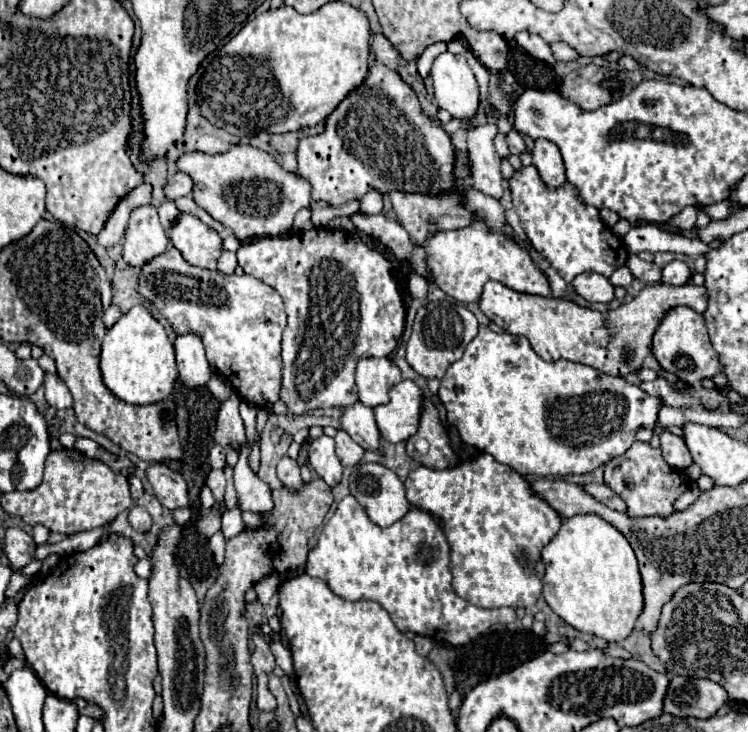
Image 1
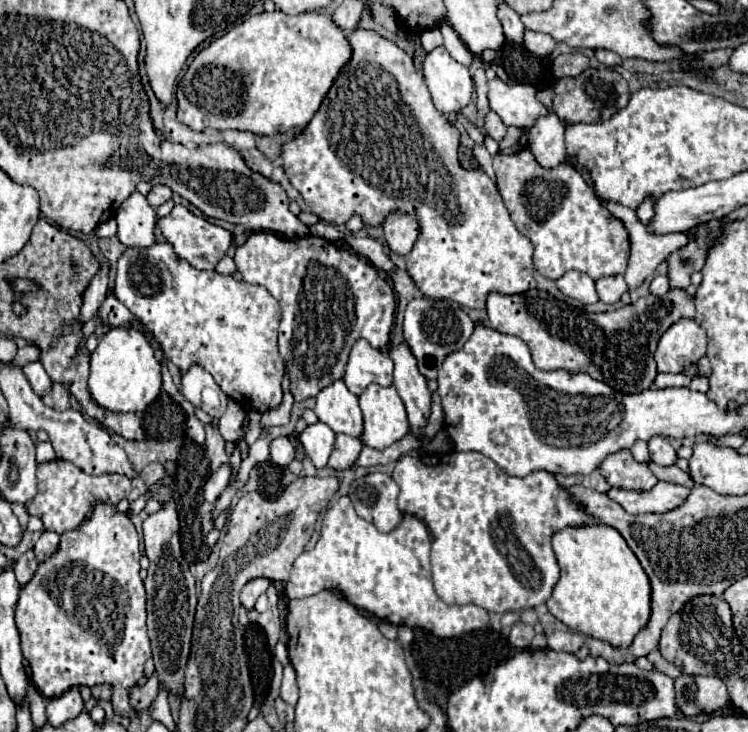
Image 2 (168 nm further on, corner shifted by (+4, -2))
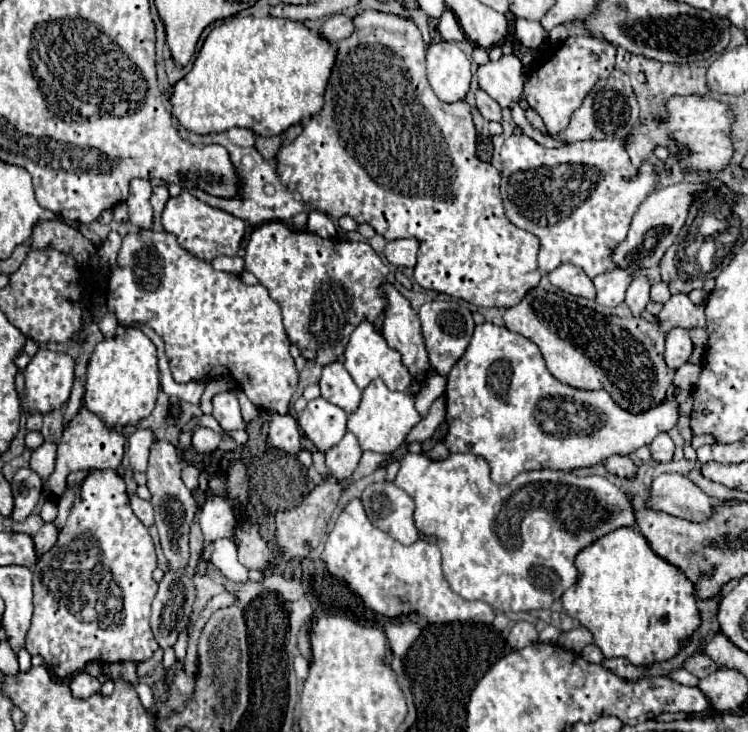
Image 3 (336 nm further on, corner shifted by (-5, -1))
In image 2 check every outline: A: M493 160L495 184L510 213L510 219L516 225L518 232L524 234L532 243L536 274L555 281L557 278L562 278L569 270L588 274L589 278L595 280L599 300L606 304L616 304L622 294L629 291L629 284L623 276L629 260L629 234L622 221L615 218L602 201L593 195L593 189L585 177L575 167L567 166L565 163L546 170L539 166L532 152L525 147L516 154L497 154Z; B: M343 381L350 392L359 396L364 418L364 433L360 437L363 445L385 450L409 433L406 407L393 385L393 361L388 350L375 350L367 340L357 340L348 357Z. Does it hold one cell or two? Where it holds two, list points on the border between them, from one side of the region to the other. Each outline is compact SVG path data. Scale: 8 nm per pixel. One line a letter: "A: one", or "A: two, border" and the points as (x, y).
A: two, border (622, 274), (616, 273), (599, 277), (595, 281)
B: two, border (392, 385), (384, 386), (375, 382), (370, 383), (359, 397)

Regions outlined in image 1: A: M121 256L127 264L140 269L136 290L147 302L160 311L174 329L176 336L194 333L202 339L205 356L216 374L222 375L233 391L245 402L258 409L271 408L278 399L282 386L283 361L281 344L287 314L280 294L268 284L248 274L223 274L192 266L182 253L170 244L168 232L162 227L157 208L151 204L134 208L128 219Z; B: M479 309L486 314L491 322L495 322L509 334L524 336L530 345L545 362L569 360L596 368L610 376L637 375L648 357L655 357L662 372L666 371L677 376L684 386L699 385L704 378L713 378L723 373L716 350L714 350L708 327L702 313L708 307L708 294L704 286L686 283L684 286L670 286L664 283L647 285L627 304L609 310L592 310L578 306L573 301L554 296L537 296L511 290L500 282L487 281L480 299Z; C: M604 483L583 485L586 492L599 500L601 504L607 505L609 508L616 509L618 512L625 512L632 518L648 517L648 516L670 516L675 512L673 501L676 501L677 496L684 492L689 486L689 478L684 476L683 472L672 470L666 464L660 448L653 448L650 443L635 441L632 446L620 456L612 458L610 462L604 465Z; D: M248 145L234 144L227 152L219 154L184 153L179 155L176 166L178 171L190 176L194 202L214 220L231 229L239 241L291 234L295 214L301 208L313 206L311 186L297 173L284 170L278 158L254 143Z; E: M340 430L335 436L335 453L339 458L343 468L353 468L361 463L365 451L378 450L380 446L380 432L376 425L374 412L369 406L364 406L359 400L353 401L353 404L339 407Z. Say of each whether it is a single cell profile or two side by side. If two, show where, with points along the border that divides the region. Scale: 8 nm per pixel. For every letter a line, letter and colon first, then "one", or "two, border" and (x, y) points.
A: two, border (169, 243), (164, 251), (147, 260), (140, 268)
B: two, border (701, 313), (688, 305), (675, 305), (662, 318), (652, 336), (652, 355)
C: two, border (604, 483), (623, 499), (627, 512)
D: one
E: two, border (341, 429), (353, 439), (364, 451)

